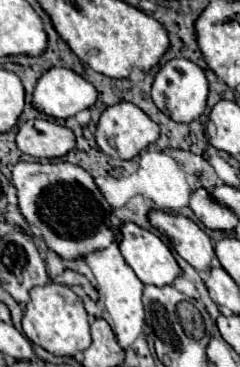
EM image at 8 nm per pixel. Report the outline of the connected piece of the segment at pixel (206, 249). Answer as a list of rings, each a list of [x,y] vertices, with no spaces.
[[[150,211],[150,223],[170,239],[182,259],[186,259],[196,271],[208,273],[216,259],[212,239],[188,217],[170,215],[162,211]]]

